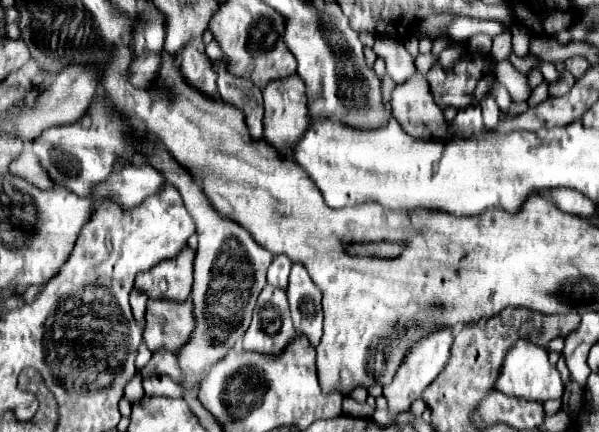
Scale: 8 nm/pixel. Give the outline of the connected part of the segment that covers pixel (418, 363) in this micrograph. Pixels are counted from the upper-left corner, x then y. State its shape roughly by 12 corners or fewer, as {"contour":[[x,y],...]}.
{"contour":[[452,330],[408,348],[384,386],[388,410],[410,410],[450,358]]}

